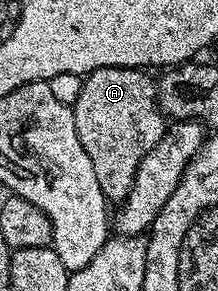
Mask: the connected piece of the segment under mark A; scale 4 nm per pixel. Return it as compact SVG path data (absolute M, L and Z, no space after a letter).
M100 67L83 76L80 96L72 106L81 146L92 159L97 182L110 203L121 203L132 191L144 155L160 143L168 128L158 107L158 81L150 77L145 69Z

